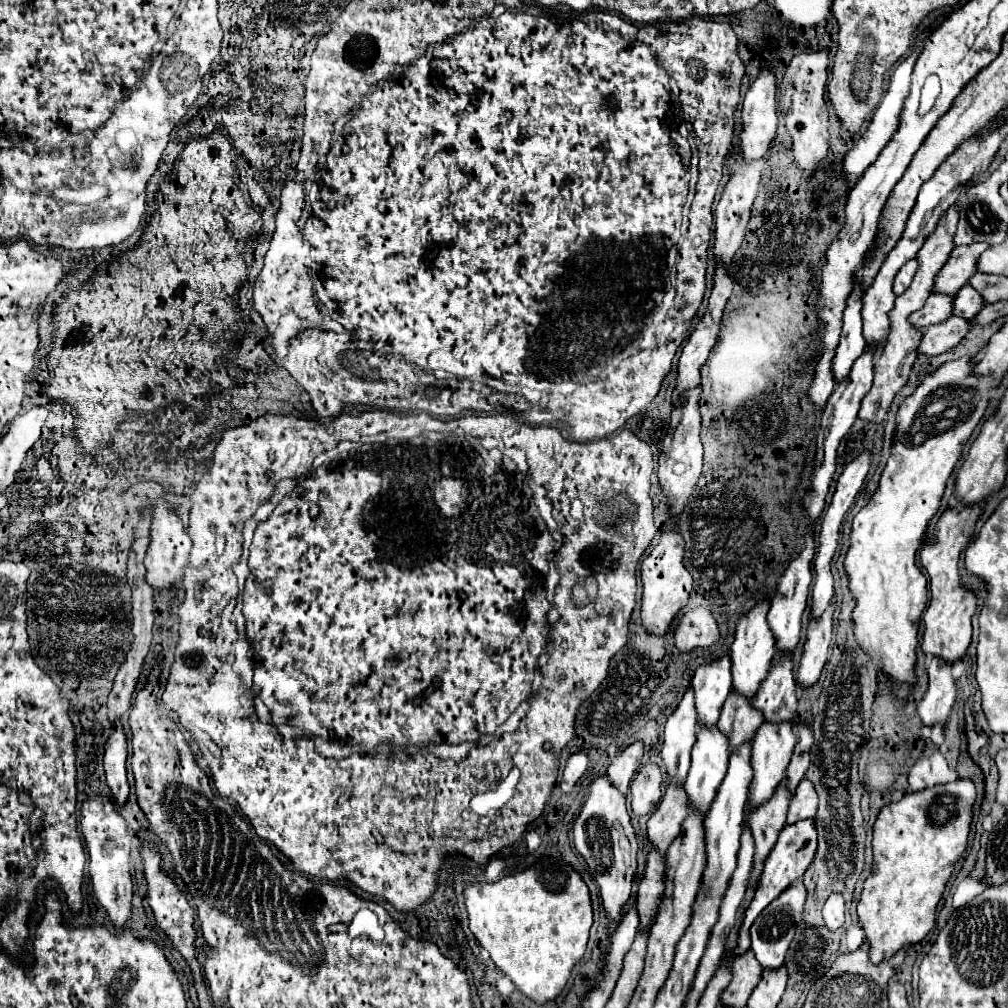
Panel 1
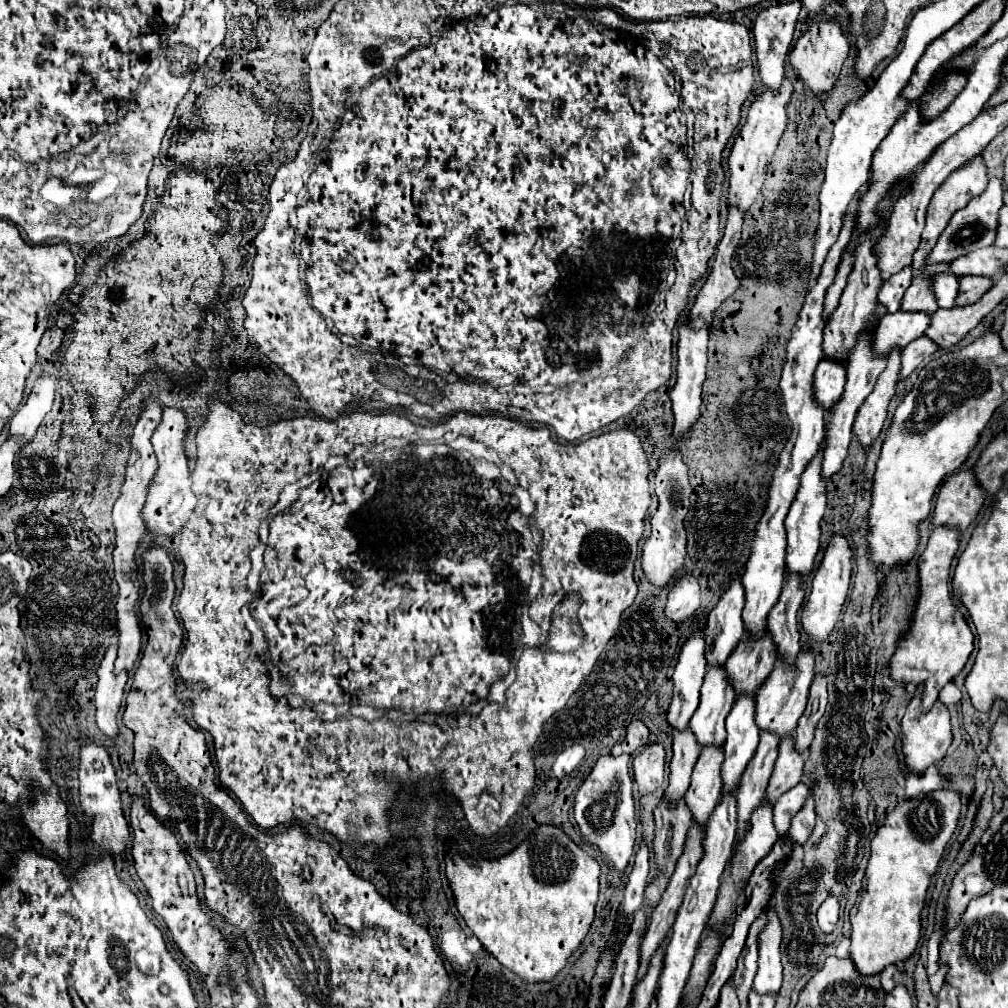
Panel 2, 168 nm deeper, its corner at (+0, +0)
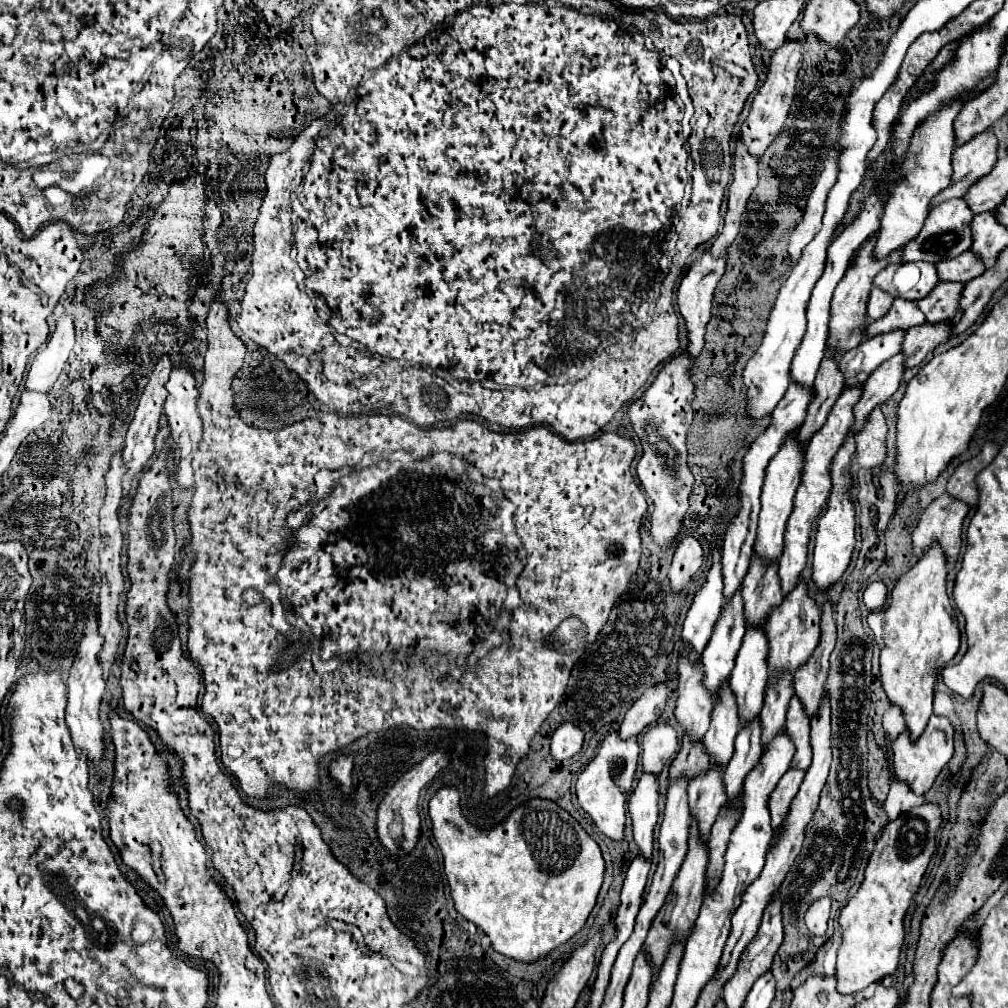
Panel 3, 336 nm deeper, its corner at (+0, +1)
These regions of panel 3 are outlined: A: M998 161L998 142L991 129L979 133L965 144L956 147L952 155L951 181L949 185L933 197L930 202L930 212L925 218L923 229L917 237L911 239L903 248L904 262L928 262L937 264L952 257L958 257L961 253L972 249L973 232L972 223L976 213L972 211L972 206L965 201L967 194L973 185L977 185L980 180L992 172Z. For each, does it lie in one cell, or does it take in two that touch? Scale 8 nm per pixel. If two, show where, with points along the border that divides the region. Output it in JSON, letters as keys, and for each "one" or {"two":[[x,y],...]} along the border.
{"A":{"two":[[963,198],[956,197],[945,200],[930,210]]}}

